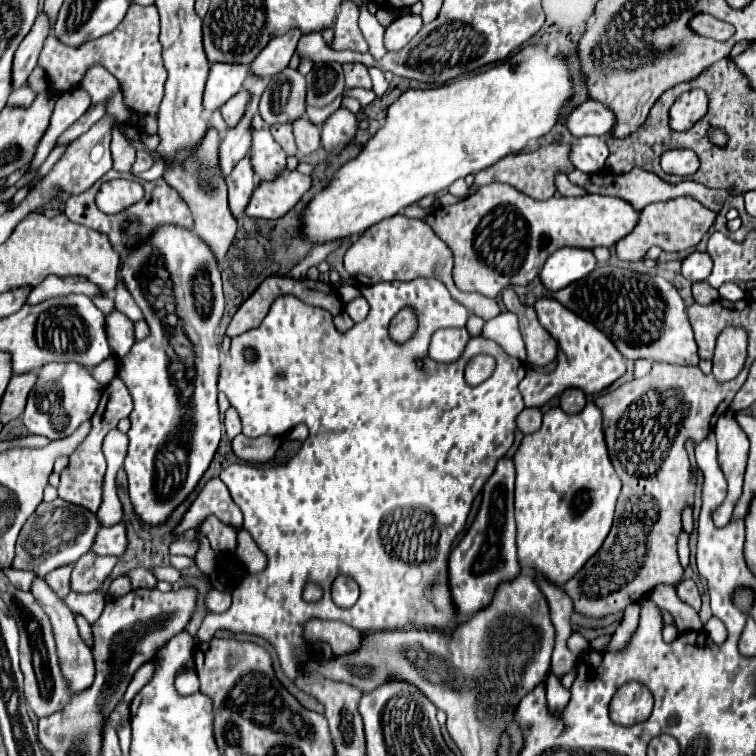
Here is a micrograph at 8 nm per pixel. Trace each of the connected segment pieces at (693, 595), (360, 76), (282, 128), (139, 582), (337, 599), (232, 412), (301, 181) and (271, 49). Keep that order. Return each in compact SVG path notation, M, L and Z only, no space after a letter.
M681 580L681 582L677 584L677 596L679 596L685 604L689 604L691 608L695 608L697 612L701 610L701 594L699 594L697 584L695 584L693 580Z
M343 64L345 88L365 88L371 90L371 76L365 64Z
M279 124L279 126L271 128L271 134L273 134L273 138L281 144L281 148L285 150L287 156L297 156L297 148L295 148L291 124Z
M133 568L133 570L129 570L127 578L131 580L133 588L155 588L155 584L157 584L153 572L145 570L145 568Z
M337 576L331 586L331 598L339 608L351 608L359 598L359 586L351 576Z
M229 408L225 412L225 428L227 428L229 440L233 440L237 434L241 434L241 418L239 418L235 408Z
M295 172L287 176L279 176L271 184L259 184L251 196L247 206L247 216L263 218L263 220L279 220L283 218L311 188L311 178Z
M287 32L283 36L277 36L259 52L259 56L251 62L251 74L263 80L269 80L271 76L283 72L295 52L295 44L301 38L301 32Z

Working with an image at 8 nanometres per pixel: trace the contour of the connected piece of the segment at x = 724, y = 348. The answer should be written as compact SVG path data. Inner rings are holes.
M725 328L717 338L717 348L713 356L713 376L717 382L727 382L735 378L745 364L747 334L743 328Z

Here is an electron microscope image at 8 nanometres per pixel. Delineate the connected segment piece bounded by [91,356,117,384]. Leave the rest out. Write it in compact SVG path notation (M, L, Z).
M111 356L111 358L107 358L103 364L99 364L97 368L91 368L91 376L93 376L95 380L99 380L101 384L107 384L107 380L111 380L111 376L115 374L115 366L117 366L117 362L115 362L115 358Z

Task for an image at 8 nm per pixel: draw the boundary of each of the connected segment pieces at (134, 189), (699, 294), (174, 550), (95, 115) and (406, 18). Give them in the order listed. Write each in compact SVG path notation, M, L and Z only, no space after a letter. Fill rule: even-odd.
M109 180L97 192L97 204L105 214L121 212L121 208L135 204L143 198L143 186L135 180Z
M695 282L693 284L693 298L697 304L705 306L705 304L711 304L717 300L717 290L711 288L707 282Z
M175 540L175 542L171 542L169 552L171 552L171 554L185 554L185 556L193 558L193 556L195 556L195 546L197 546L197 540L193 540L193 542Z
M99 104L99 106L91 106L71 128L67 128L55 142L55 146L67 146L71 144L73 140L77 140L81 134L85 134L97 120L101 120L105 116L105 108Z
M403 14L401 18L397 18L387 30L385 30L385 48L389 52L399 52L407 46L407 42L411 42L411 38L421 30L423 22L421 16L413 16L413 14Z

